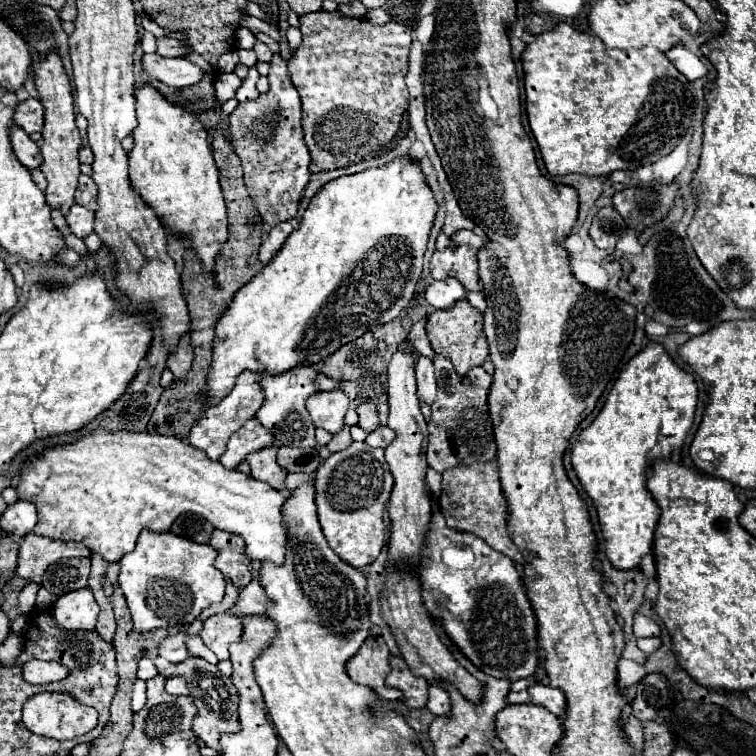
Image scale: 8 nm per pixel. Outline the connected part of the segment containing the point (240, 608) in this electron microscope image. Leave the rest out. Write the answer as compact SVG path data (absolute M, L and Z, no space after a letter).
M253 578L241 592L231 608L233 614L263 614L271 606L271 600L267 600L267 594L263 592L263 586L259 584L259 578Z

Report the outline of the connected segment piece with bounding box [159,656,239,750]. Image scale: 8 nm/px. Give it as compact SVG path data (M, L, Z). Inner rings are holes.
M189 656L187 660L179 662L179 664L171 664L171 662L163 662L163 668L159 668L159 674L163 678L173 678L173 676L183 676L187 680L187 686L191 688L191 698L193 704L197 708L195 714L195 724L193 724L193 732L207 744L219 750L219 734L223 732L237 732L239 730L239 722L237 722L237 690L231 682L229 676L223 676L219 672L219 668L215 664L209 664L207 660L199 658L199 656Z

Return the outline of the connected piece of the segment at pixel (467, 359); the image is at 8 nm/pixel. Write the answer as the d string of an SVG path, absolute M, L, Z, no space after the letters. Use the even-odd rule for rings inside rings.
M459 300L451 308L431 312L427 318L425 330L427 330L427 338L429 338L435 354L449 358L453 362L455 370L459 374L465 374L471 368L481 366L485 362L485 358L489 356L487 342L485 342L483 330L481 330L481 322L483 322L483 314L479 310L475 310L467 300Z

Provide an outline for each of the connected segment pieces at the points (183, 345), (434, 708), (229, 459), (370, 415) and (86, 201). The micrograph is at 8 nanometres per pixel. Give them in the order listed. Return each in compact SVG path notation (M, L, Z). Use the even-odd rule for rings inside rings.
M183 334L177 350L167 360L167 368L173 372L175 380L183 382L187 372L191 370L191 364L193 364L193 348L191 348L191 342L189 342L189 334Z
M429 684L429 702L427 708L435 714L435 716L443 716L451 710L451 700L445 688L441 688L439 684Z
M251 418L251 420L247 420L247 422L231 436L231 440L229 440L229 444L227 444L227 450L225 450L225 454L219 458L219 462L221 462L225 468L233 470L233 468L237 468L251 452L257 452L257 450L261 450L261 448L267 448L267 446L271 446L273 442L275 442L275 438L271 436L271 432L267 432L267 428L263 428L257 418Z
M363 402L363 404L359 404L357 414L359 414L359 426L365 432L371 432L371 430L375 430L379 426L379 416L377 416L375 402Z
M79 176L79 186L77 186L77 192L75 192L75 202L89 208L89 210L97 210L97 204L95 204L95 196L97 196L97 186L95 182L91 180L91 176Z

